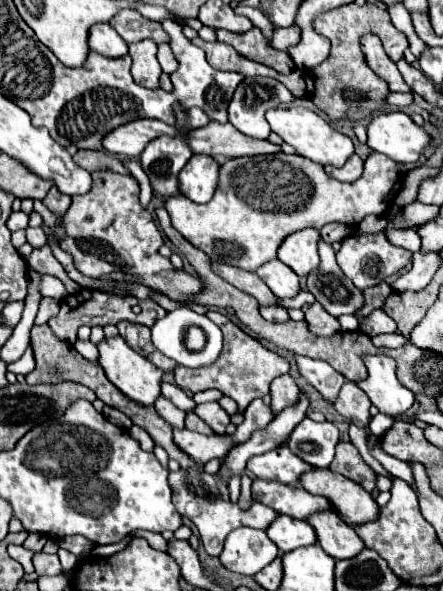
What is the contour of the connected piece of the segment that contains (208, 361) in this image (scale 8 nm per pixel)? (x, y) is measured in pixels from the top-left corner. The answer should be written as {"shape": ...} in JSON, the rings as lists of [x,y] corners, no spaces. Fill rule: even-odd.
{"shape":[[[176,309],[176,311],[166,313],[164,319],[160,319],[160,321],[154,323],[154,327],[152,327],[152,343],[156,345],[158,351],[162,351],[166,357],[178,361],[184,367],[206,367],[206,365],[212,365],[220,357],[220,353],[222,353],[222,331],[206,315],[198,315],[192,309]],[[190,327],[204,329],[204,333],[206,333],[206,347],[202,351],[190,351],[190,349],[186,349],[184,335],[186,335],[186,331]]]}

